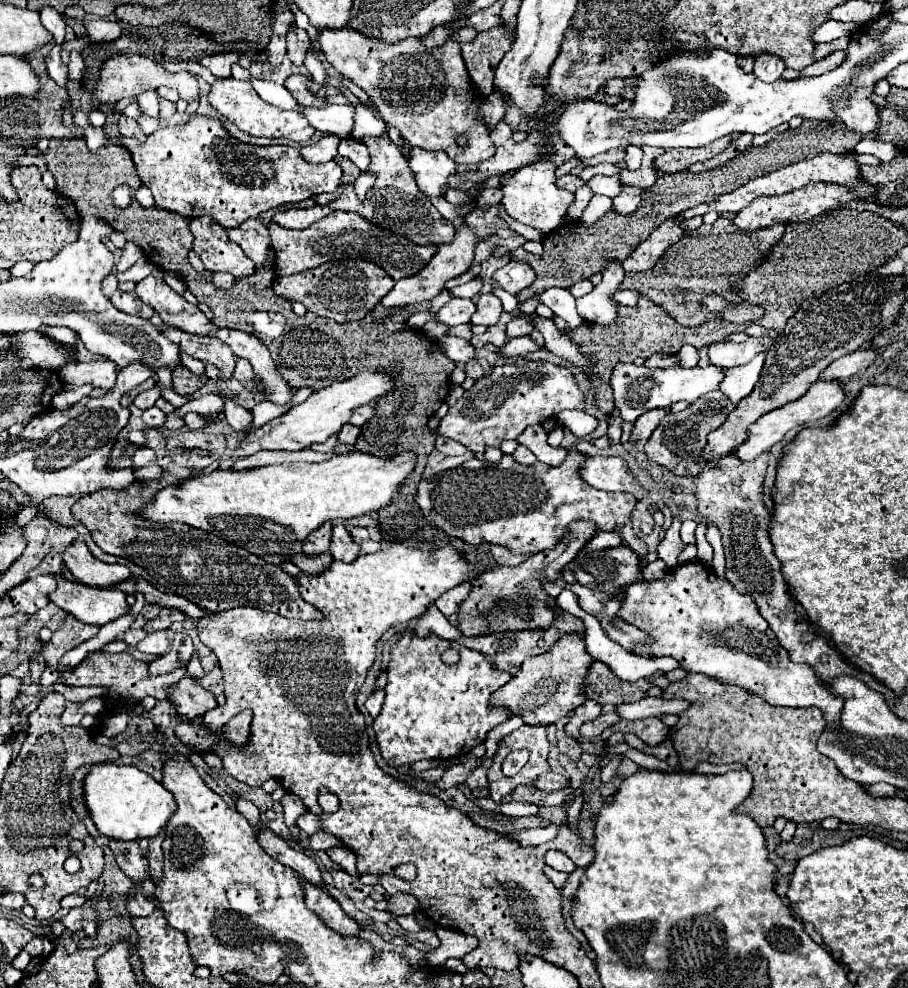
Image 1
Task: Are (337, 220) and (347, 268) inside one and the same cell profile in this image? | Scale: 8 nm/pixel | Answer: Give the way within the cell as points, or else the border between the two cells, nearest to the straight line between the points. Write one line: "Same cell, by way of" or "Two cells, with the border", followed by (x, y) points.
Two cells, with the border (277, 276), (295, 275), (302, 271), (309, 271), (328, 261), (365, 259), (383, 267), (384, 271), (387, 271), (388, 275), (395, 282)

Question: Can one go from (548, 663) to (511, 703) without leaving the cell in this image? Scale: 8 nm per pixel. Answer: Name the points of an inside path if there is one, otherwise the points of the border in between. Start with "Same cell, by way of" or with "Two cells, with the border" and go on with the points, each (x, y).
Same cell, by way of (527, 683)

